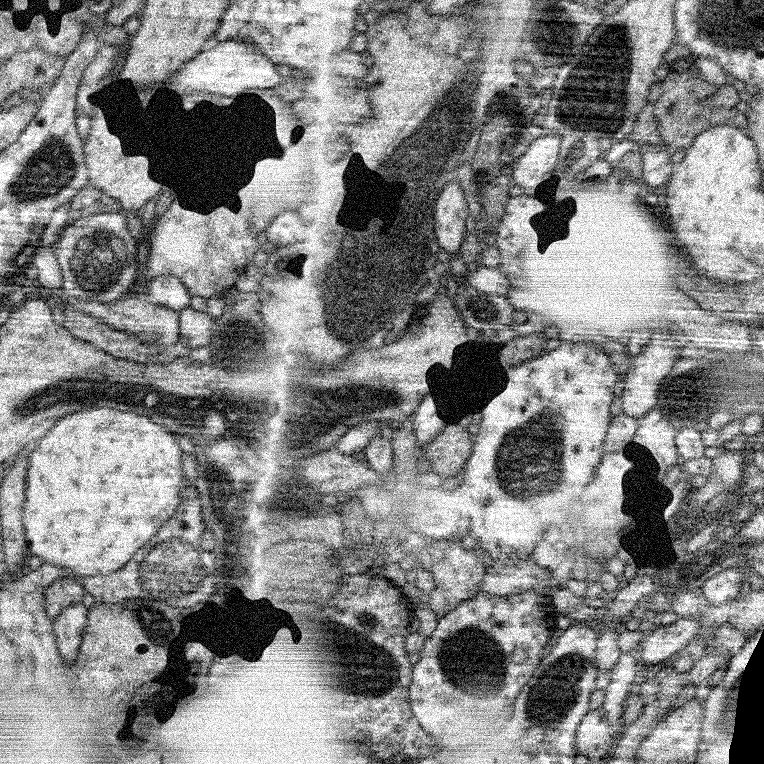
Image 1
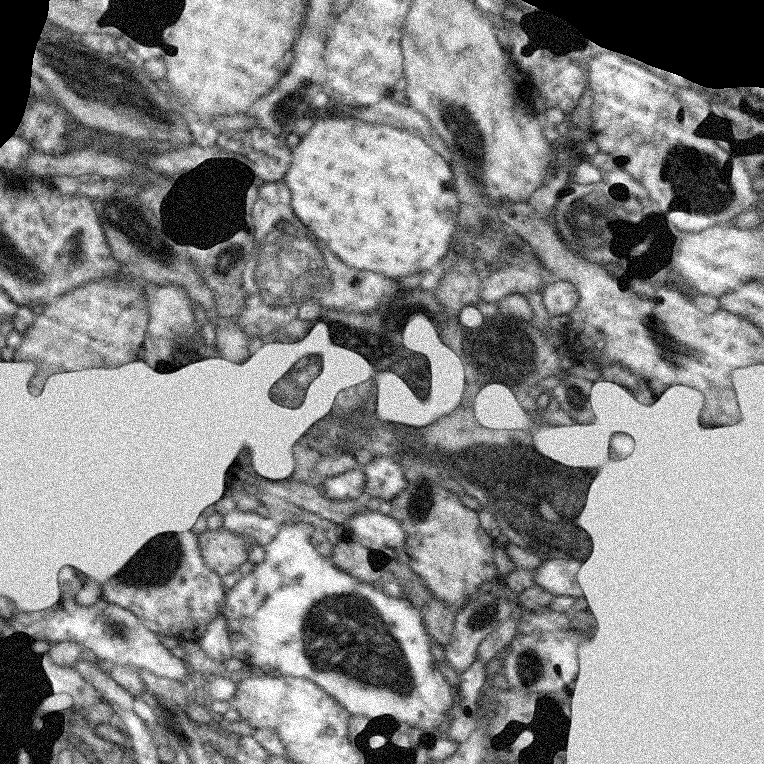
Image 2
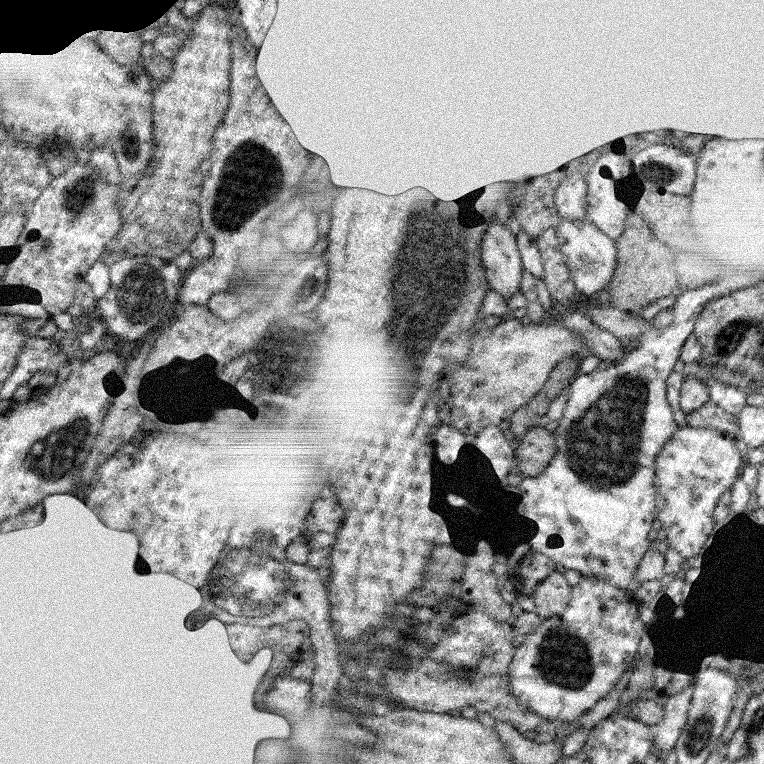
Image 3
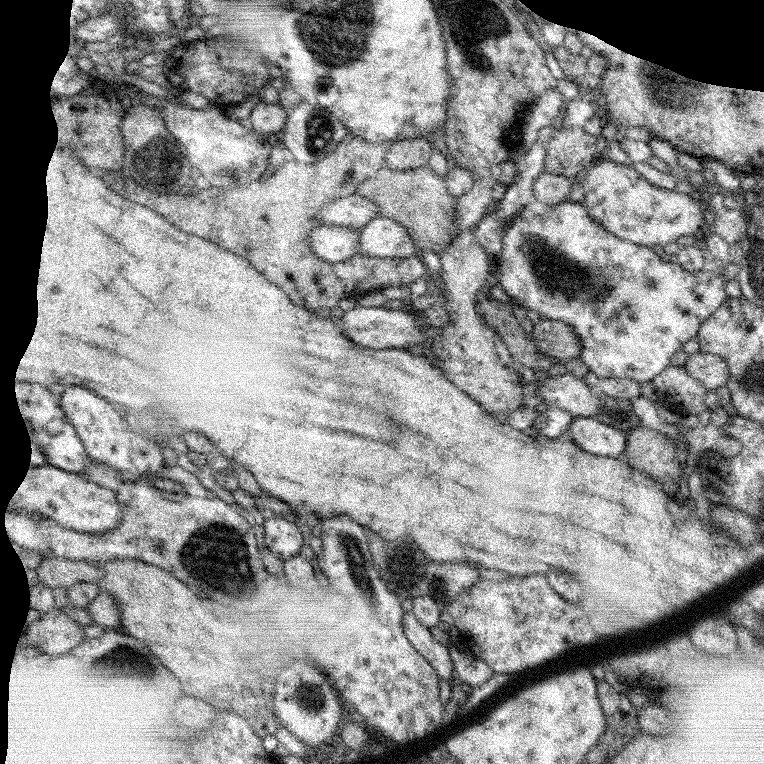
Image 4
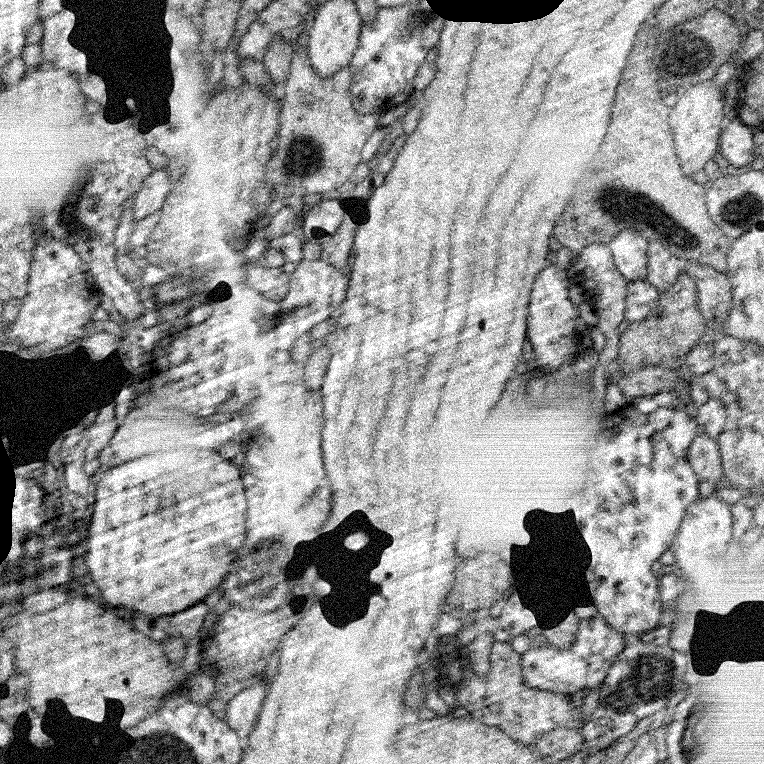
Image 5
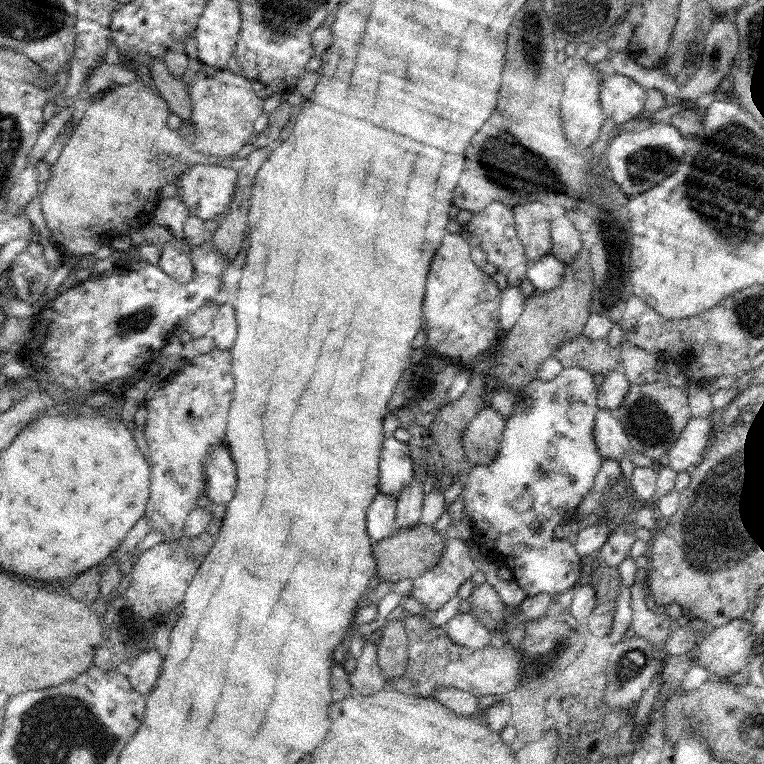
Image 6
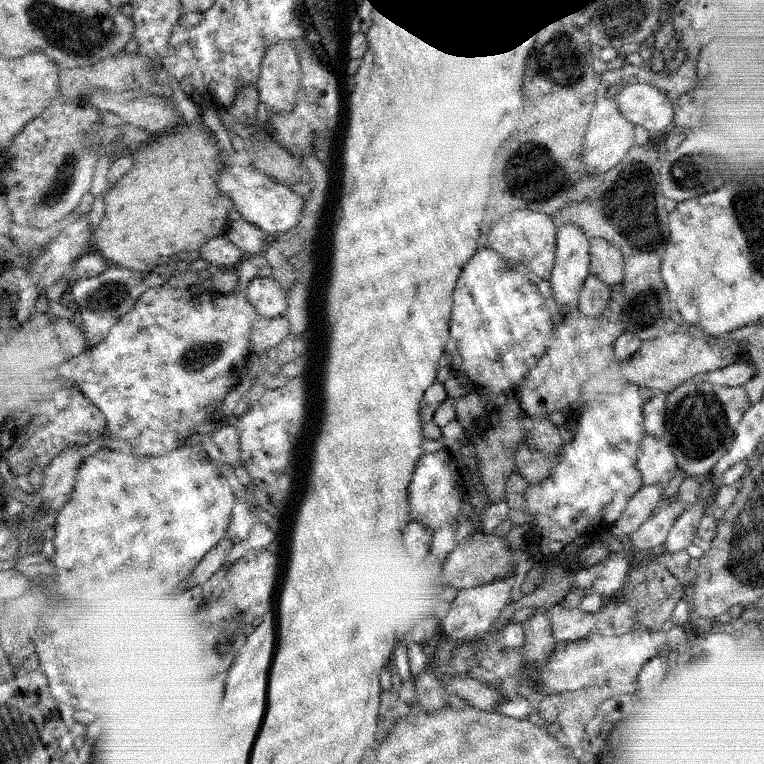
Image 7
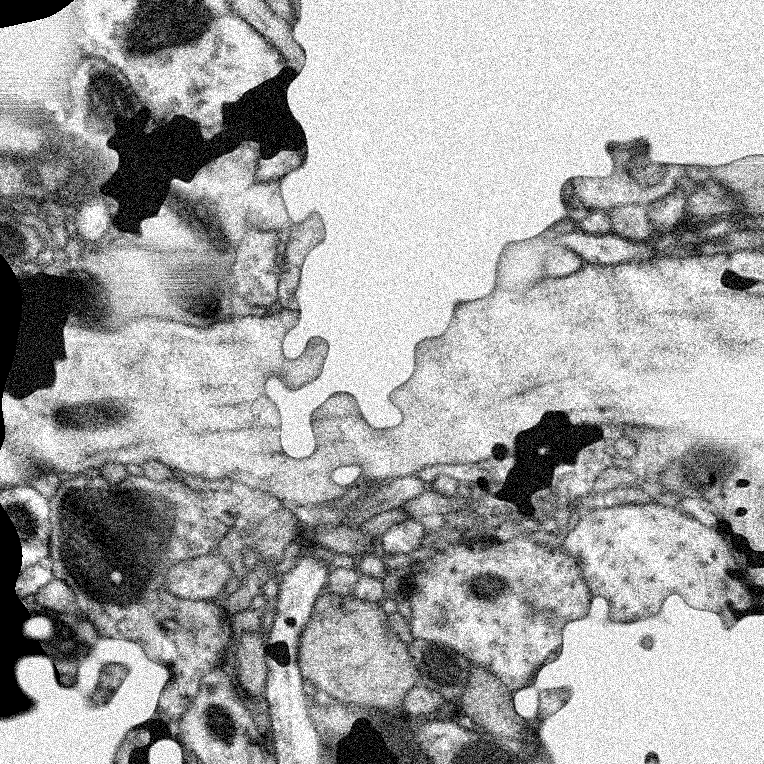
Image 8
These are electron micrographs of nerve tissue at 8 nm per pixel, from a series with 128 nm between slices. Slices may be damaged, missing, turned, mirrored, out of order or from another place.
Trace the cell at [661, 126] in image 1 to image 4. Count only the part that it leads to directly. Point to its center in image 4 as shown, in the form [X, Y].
[225, 71]

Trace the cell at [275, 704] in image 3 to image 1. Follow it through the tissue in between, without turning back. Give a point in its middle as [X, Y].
[349, 656]

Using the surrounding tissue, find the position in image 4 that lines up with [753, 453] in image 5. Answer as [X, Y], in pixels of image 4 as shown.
[562, 142]

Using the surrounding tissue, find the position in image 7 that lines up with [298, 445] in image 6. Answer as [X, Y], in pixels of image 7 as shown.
[322, 455]

